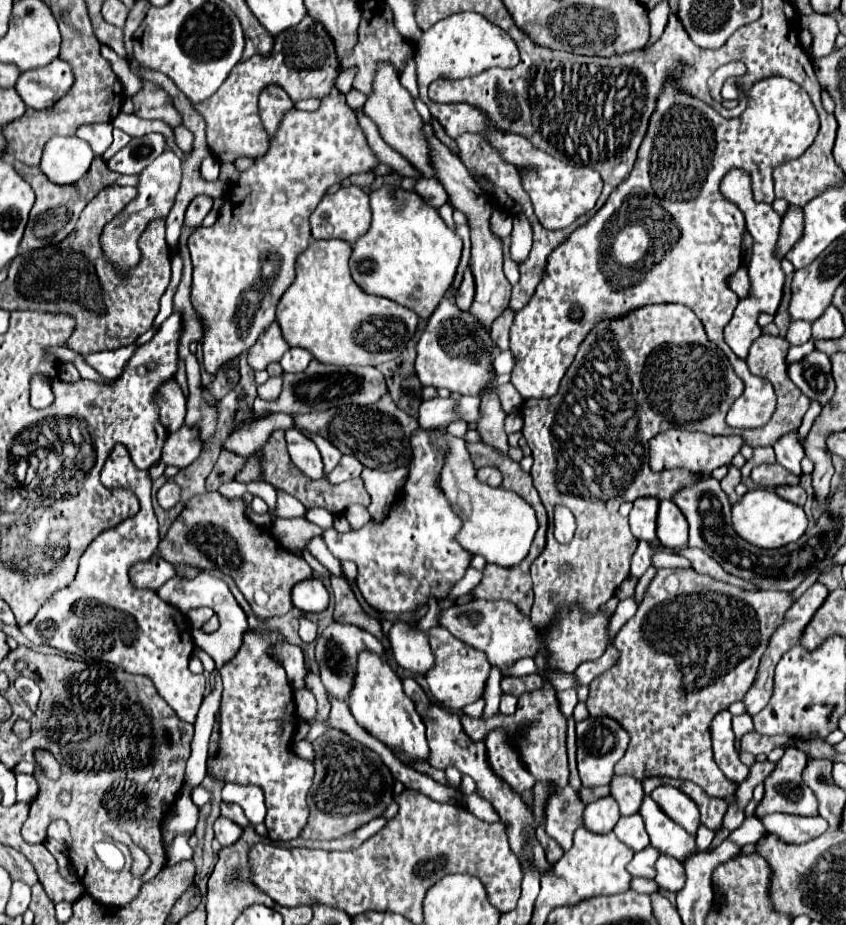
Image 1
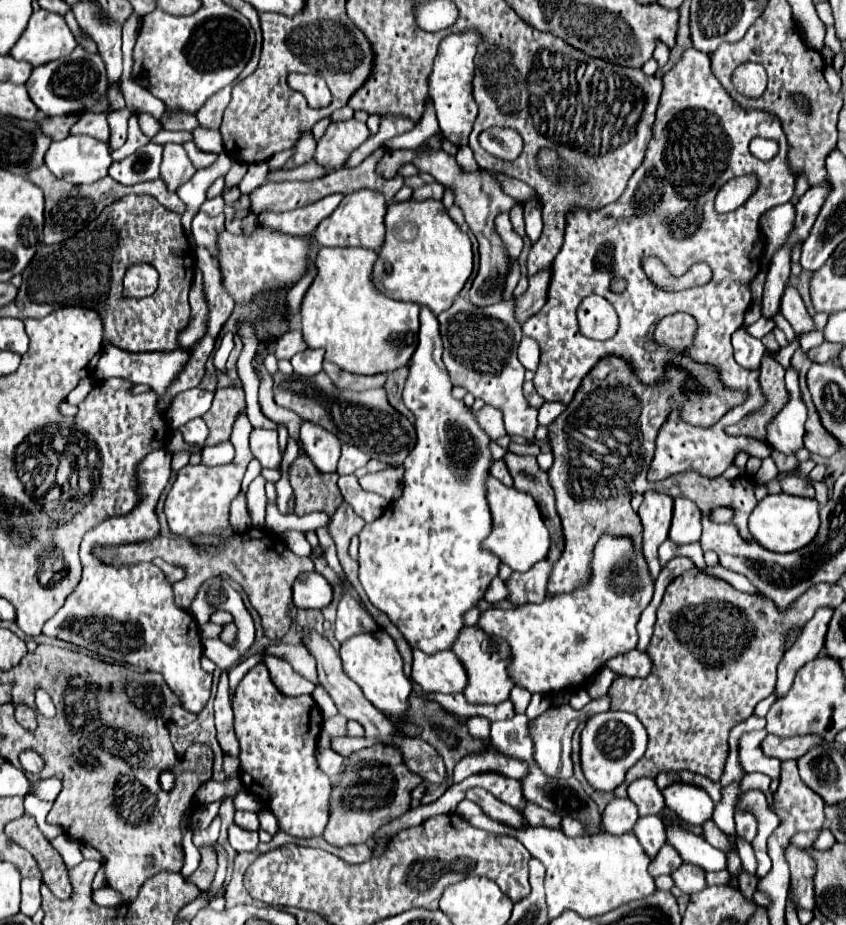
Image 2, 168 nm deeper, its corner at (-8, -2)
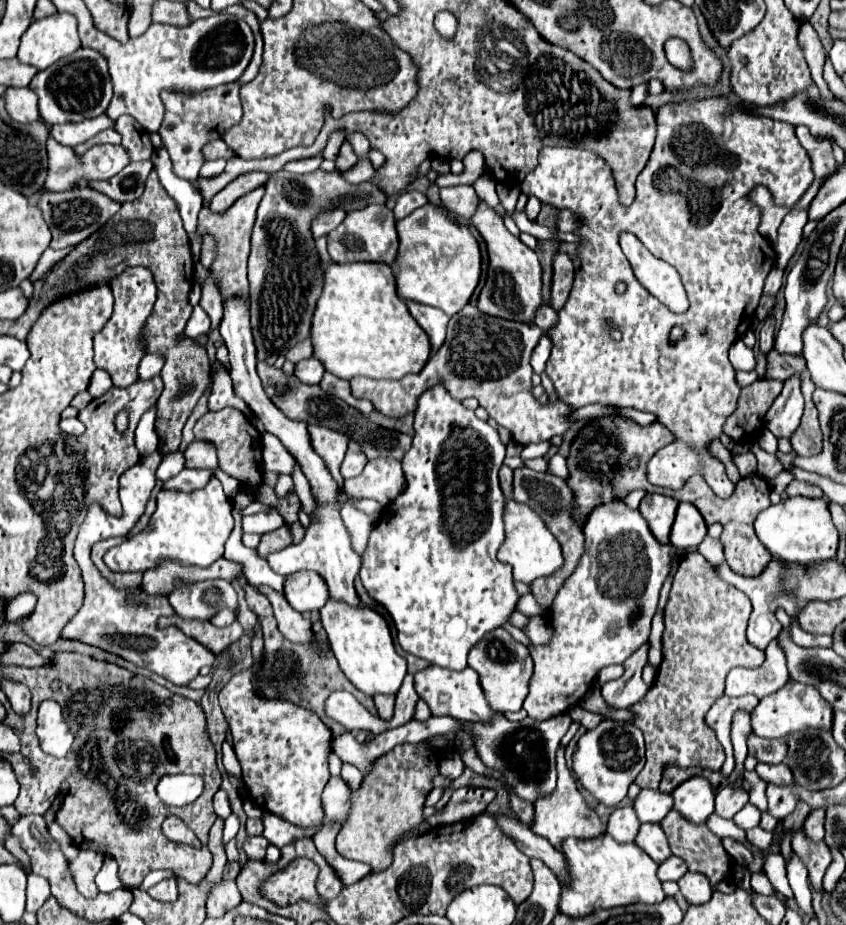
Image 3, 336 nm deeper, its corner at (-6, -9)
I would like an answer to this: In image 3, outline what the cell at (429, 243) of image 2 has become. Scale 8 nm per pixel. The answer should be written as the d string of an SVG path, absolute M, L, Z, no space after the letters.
M425 204L413 214L395 222L399 234L397 250L397 292L403 300L413 300L443 310L447 316L457 314L471 298L481 276L481 252L469 228L451 218L443 206Z

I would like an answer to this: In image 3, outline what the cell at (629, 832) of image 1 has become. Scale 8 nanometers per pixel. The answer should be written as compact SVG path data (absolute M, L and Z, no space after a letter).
M641 824L639 834L635 838L635 844L639 848L643 848L657 864L661 864L665 858L671 856L667 838L665 838L659 824Z

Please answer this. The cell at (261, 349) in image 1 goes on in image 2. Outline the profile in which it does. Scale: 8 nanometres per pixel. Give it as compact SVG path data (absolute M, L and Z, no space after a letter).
M297 325L291 333L285 333L285 335L277 341L277 345L275 345L275 355L277 355L277 359L291 359L293 355L297 355L297 353L301 353L301 351L305 351L305 349L307 349L307 345L305 345L303 333L301 333L301 329L299 329L299 325Z

